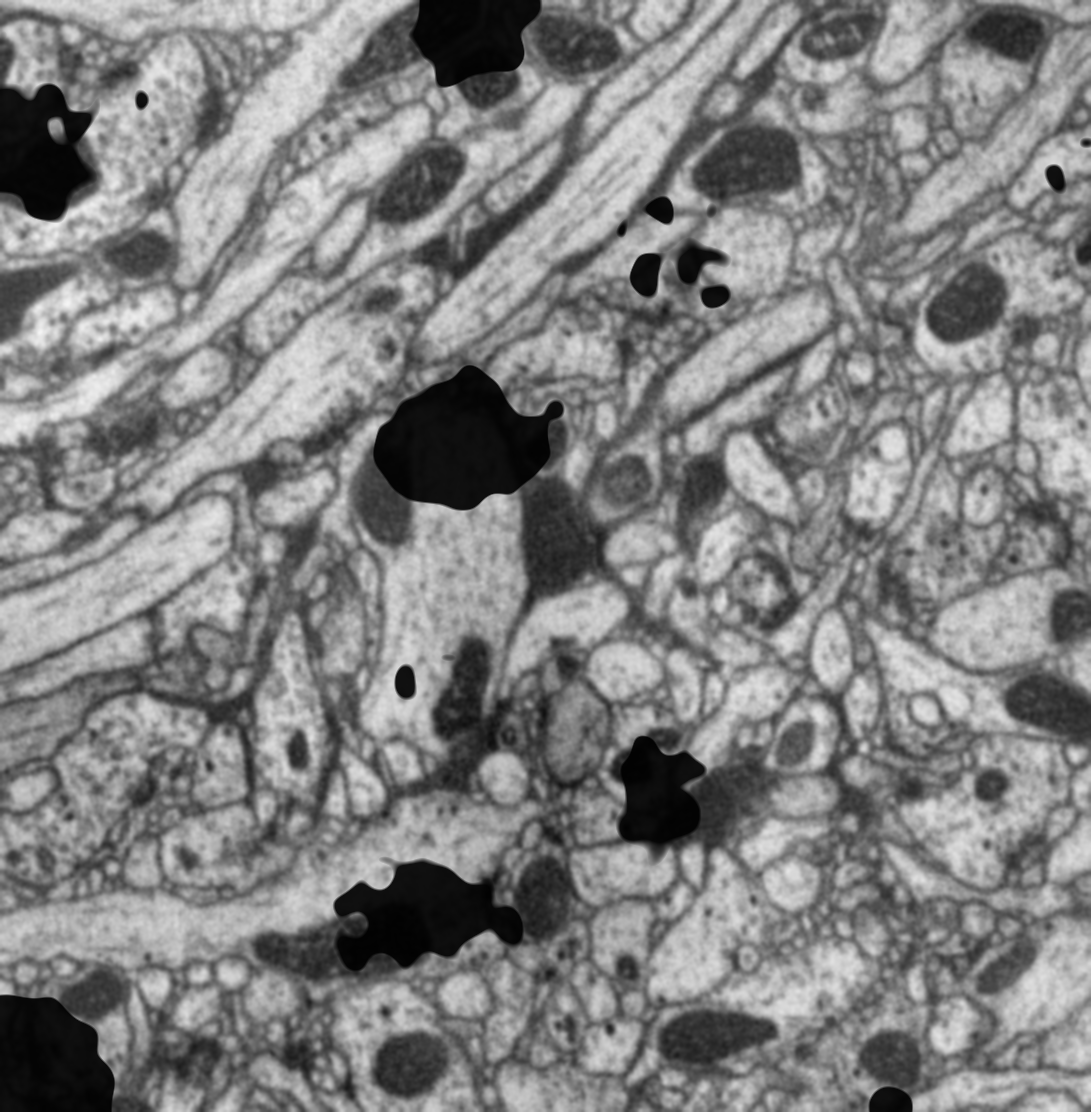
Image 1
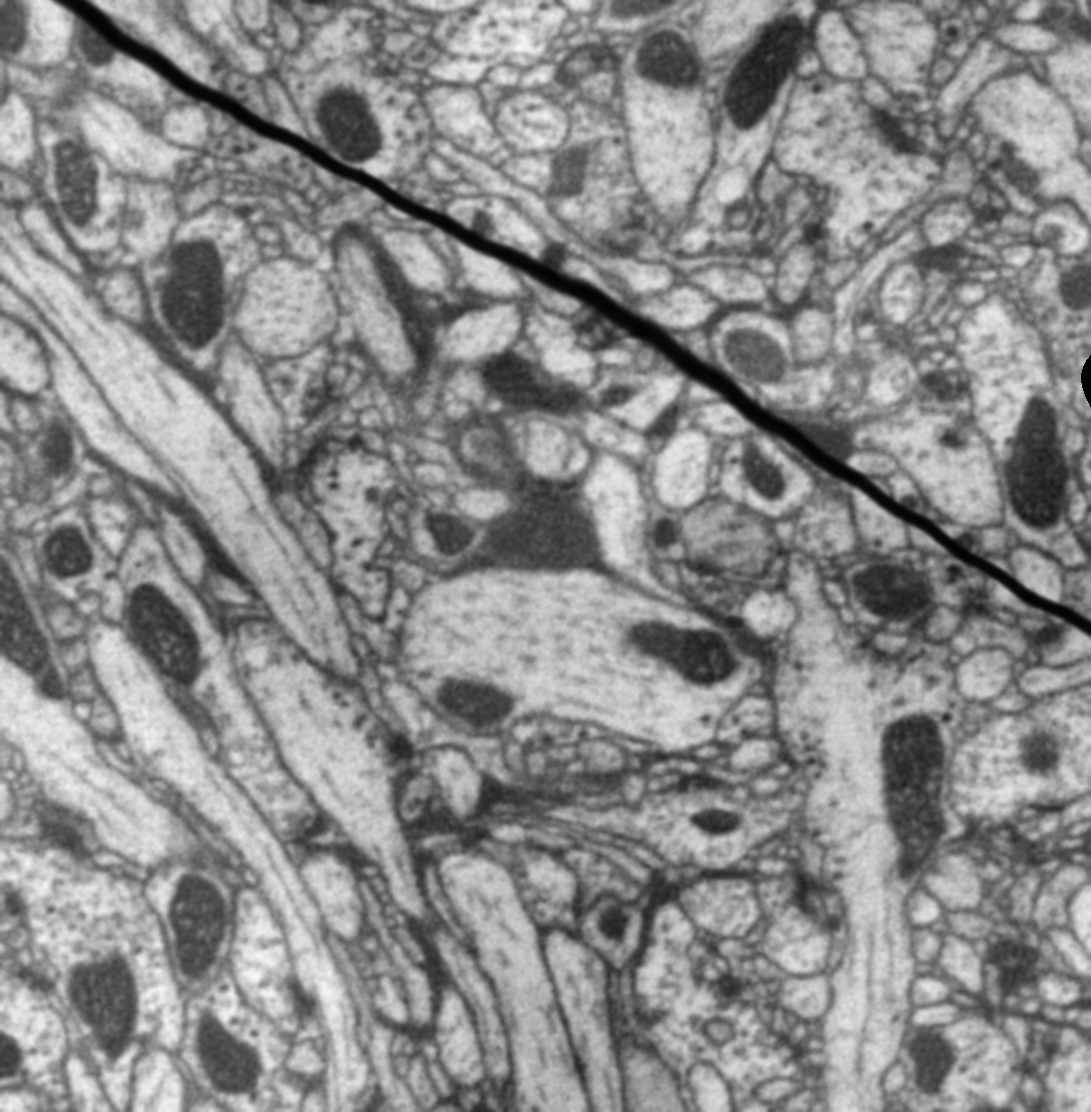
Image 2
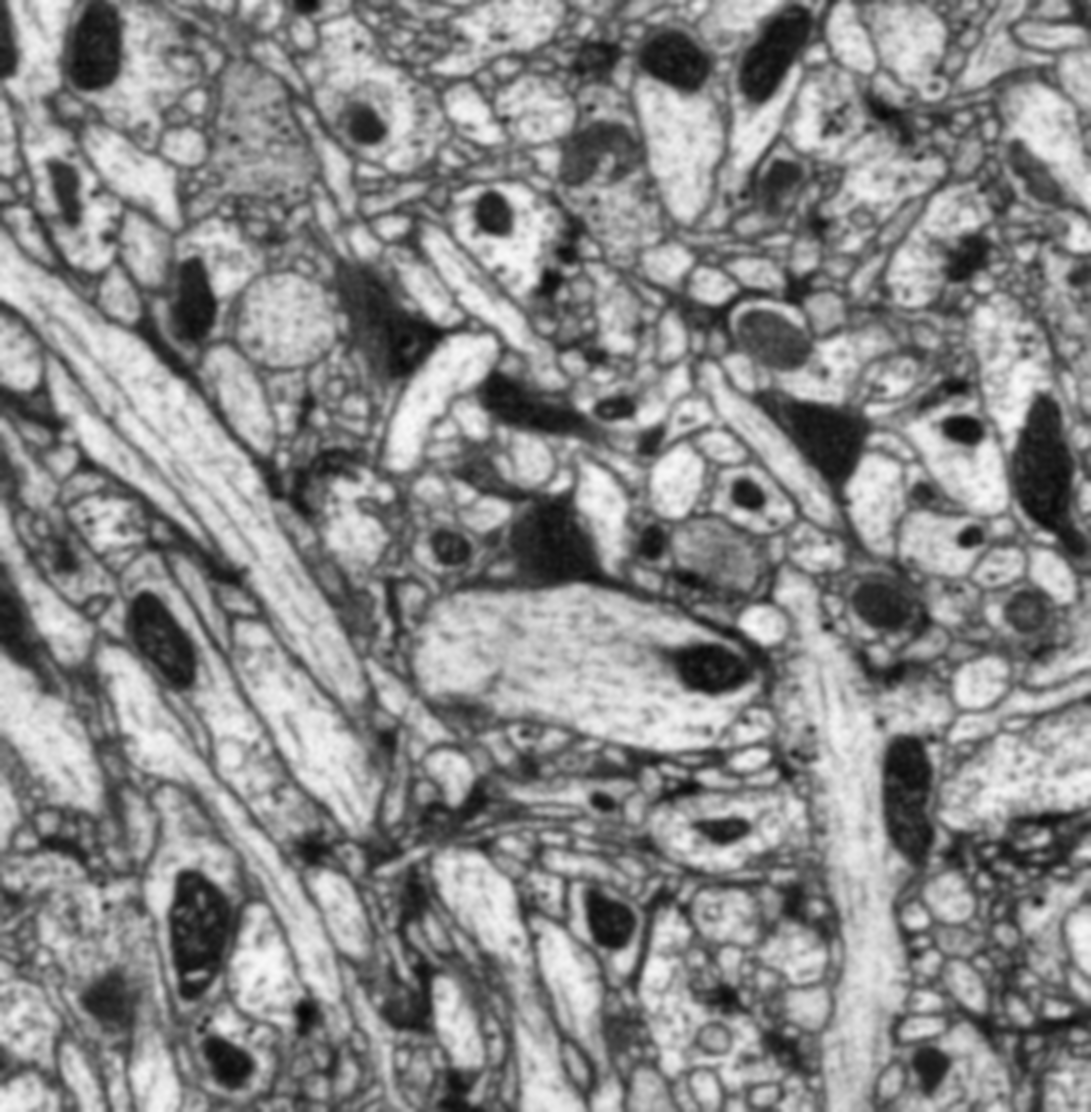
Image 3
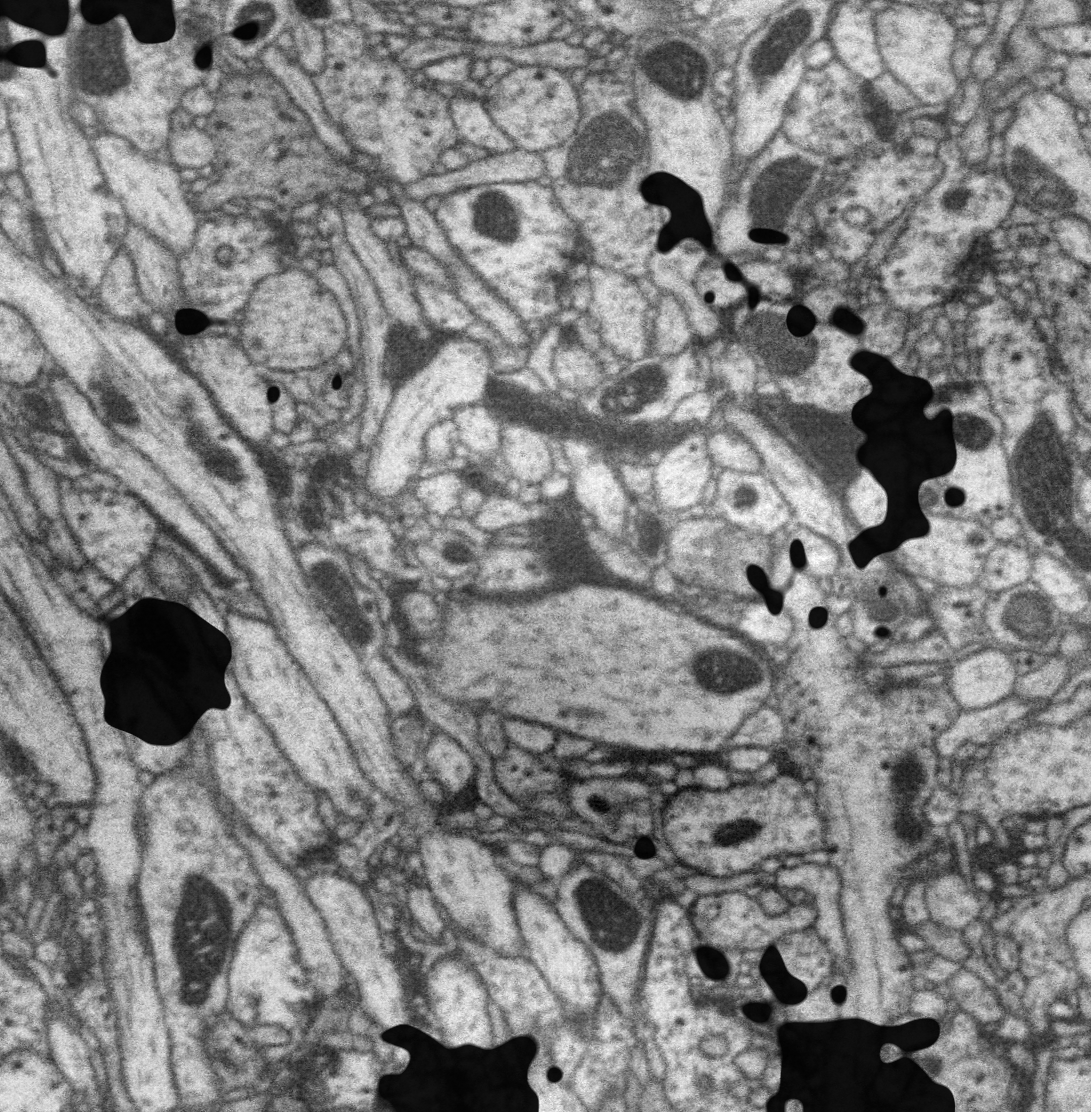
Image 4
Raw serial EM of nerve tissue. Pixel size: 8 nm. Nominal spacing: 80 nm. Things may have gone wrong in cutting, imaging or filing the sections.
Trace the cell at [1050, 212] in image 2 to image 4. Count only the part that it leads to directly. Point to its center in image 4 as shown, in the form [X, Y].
[1079, 241]

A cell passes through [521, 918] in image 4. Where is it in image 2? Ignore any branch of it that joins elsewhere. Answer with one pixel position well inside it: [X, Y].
[581, 977]

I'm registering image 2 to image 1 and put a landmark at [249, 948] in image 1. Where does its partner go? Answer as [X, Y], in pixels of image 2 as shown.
[901, 891]

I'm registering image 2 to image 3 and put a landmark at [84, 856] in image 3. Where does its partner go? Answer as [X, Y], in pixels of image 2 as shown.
[85, 854]

